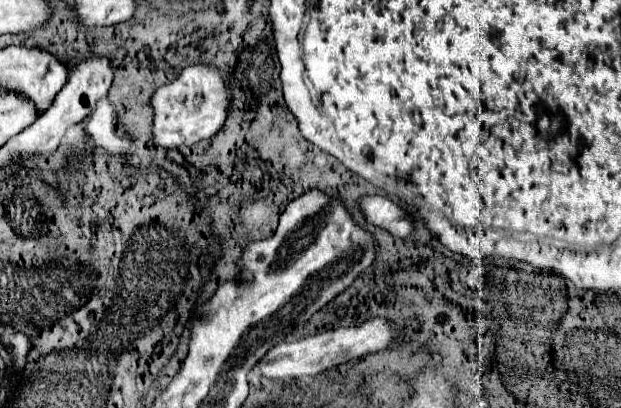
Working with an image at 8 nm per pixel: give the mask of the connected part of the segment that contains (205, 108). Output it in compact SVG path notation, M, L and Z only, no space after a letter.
M196 64L184 68L174 82L160 86L152 94L150 104L154 108L154 126L152 126L154 146L162 148L192 146L200 140L212 138L224 126L224 120L228 116L230 92L216 68Z

